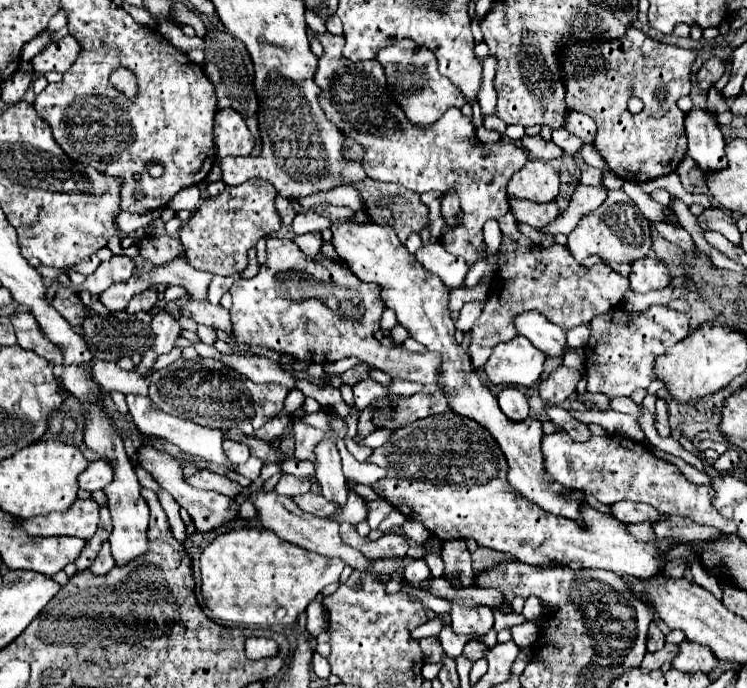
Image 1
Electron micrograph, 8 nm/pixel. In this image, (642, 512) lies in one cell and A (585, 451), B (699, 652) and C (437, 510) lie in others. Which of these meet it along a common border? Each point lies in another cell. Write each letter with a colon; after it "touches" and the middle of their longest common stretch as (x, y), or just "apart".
A: touches (640, 502)
B: apart
C: touches (618, 519)

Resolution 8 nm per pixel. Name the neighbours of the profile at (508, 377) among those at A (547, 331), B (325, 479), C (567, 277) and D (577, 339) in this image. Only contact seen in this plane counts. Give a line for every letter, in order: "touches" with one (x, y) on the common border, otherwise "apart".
A: touches (532, 343)
B: apart
C: touches (493, 348)
D: apart

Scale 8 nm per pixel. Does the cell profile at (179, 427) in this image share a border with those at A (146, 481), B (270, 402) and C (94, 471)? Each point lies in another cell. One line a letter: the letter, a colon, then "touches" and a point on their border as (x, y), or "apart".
A: apart
B: touches (180, 417)
C: apart

